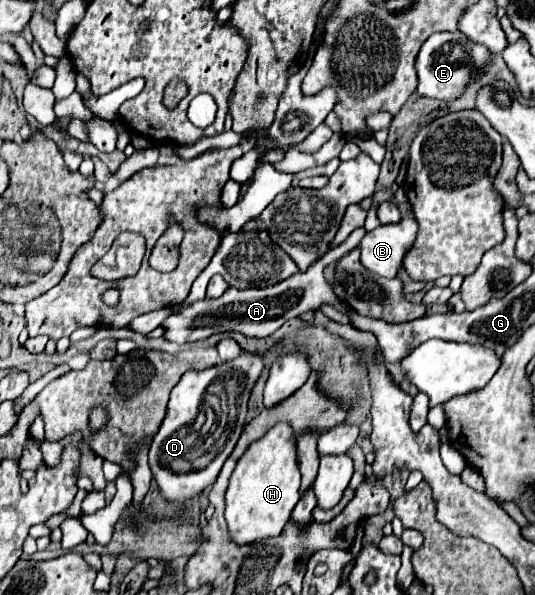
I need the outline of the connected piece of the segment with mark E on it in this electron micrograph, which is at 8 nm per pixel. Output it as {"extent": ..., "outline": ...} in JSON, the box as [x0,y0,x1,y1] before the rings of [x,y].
{"extent":[415,31,493,103],"outline":[[[445,31],[445,33],[433,33],[421,47],[415,69],[417,69],[417,89],[415,93],[419,97],[429,97],[437,101],[451,103],[459,97],[463,97],[467,85],[471,81],[477,81],[485,67],[493,61],[493,53],[485,49],[485,45],[477,45],[469,41],[461,31]]]}

